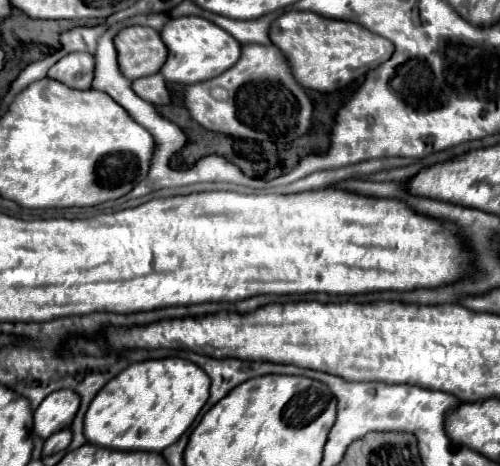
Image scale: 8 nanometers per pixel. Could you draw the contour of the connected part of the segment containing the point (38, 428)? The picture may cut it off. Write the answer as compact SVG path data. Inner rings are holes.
M61 389L43 399L33 415L33 429L41 439L51 437L55 431L71 427L79 409L79 397L71 389Z

